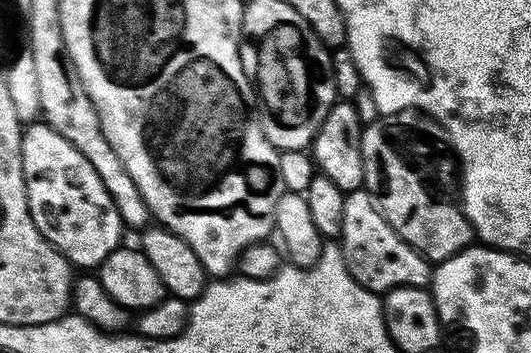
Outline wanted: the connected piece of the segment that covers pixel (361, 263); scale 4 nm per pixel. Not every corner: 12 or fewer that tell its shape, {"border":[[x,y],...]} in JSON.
{"border":[[363,187],[345,196],[338,244],[350,275],[383,295],[424,287],[433,266]]}

